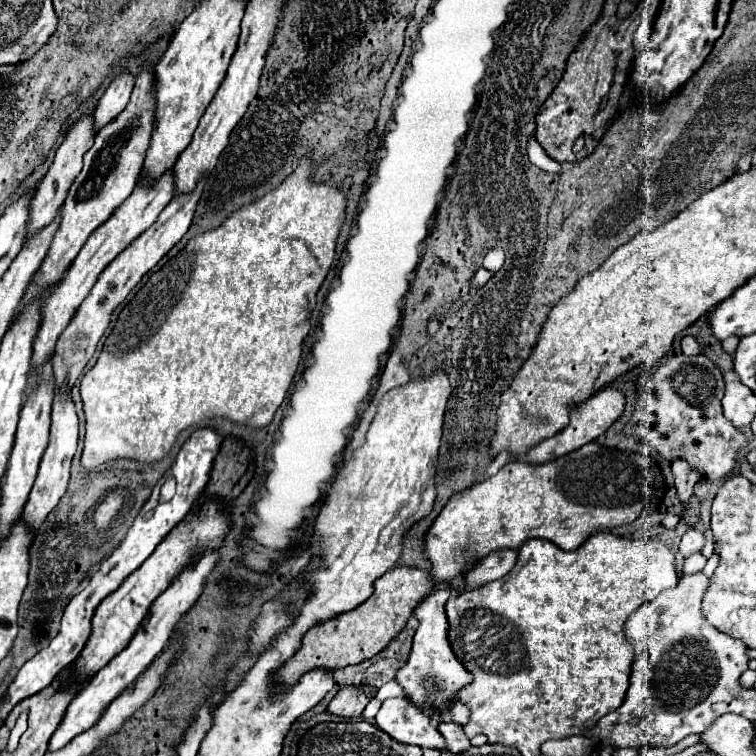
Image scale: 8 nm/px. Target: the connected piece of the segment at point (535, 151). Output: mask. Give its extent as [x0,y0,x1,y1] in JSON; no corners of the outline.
[528,135,562,173]

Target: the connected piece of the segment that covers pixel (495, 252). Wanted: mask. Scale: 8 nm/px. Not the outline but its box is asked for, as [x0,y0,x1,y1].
[482,249,504,273]

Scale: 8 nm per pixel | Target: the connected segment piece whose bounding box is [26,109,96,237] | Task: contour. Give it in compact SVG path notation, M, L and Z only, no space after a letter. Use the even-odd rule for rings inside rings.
M94 109L86 115L82 115L64 135L64 141L62 145L58 147L56 151L56 157L54 157L54 163L50 165L48 173L44 175L44 179L40 181L38 185L38 191L36 191L36 199L34 199L34 205L32 205L32 221L30 221L30 229L28 229L28 235L30 237L32 233L36 233L38 229L42 229L44 225L48 225L52 219L54 219L54 213L58 211L58 207L64 203L66 199L66 193L74 181L74 177L80 173L82 169L82 159L84 159L84 153L92 147L94 143Z

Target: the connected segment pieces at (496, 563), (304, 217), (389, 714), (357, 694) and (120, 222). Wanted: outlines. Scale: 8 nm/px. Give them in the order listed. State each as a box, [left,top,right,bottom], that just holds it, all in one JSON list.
[[464,549,518,589],[82,155,348,469],[376,697,446,751],[328,685,376,717],[34,169,174,365]]

